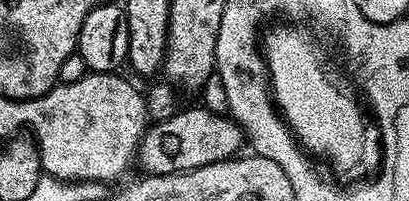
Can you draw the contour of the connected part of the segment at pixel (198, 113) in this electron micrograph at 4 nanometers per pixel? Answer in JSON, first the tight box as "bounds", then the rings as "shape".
{"bounds":[137,106,244,175],"shape":[[[194,106],[191,110],[179,109],[168,120],[153,123],[139,141],[137,165],[142,165],[147,175],[183,174],[235,157],[244,146],[244,135],[233,118],[222,114]]]}

